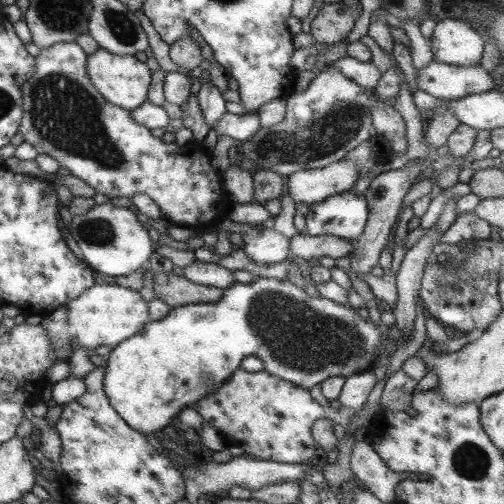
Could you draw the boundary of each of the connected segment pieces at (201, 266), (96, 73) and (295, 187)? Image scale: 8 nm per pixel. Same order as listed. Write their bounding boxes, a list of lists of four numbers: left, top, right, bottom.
[[183,260,235,291],[85,48,150,112],[287,161,357,206]]

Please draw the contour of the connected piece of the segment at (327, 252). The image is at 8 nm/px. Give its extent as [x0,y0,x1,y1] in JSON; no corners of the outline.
[289,233,355,263]

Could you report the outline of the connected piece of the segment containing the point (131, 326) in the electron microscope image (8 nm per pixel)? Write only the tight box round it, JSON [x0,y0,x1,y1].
[67,282,149,351]

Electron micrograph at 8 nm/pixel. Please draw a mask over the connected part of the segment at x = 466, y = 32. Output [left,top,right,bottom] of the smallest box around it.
[429,18,484,67]

